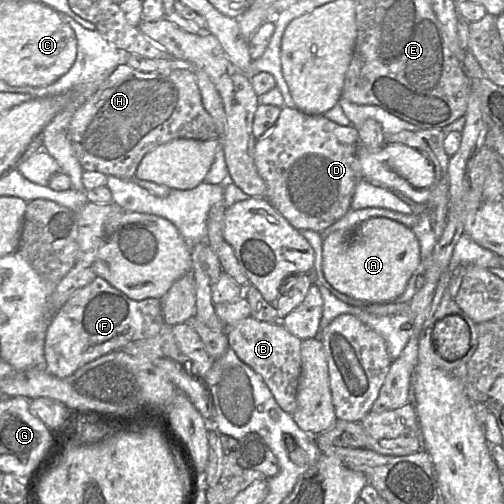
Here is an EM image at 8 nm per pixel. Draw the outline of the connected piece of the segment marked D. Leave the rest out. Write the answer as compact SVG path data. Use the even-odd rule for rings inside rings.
M282 107L276 124L255 142L254 162L266 184L265 198L298 230L322 233L350 209L357 183L363 179L357 157L361 144L358 129L341 126L325 115L308 115L297 108Z

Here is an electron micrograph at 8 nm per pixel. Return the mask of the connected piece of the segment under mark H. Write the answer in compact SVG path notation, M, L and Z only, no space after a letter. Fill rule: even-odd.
M126 63L120 64L77 109L69 133L84 170L124 180L134 178L143 157L161 144L178 138L218 139L191 67L162 74L139 71Z

